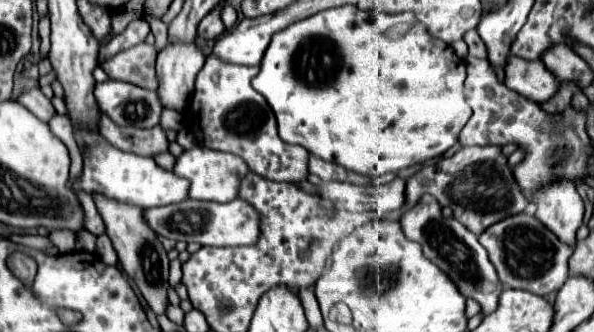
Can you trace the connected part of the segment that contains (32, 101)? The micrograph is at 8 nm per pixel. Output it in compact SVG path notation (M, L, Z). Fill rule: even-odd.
M38 87L24 89L16 99L18 99L18 103L22 103L30 113L34 113L40 121L48 121L50 117L56 115L50 99L46 99Z

